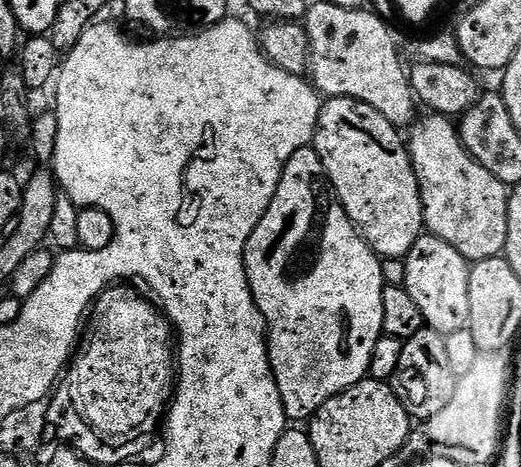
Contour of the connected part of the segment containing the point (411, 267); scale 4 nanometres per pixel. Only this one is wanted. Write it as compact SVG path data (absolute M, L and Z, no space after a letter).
M428 233L420 239L405 256L406 281L404 286L411 293L415 305L419 305L419 313L423 313L425 326L441 335L450 335L456 331L466 330L471 313L471 293L469 292L468 259L451 249L447 241Z

